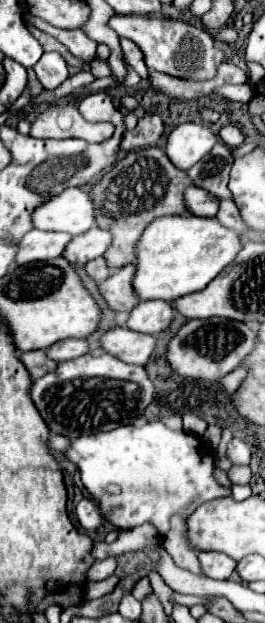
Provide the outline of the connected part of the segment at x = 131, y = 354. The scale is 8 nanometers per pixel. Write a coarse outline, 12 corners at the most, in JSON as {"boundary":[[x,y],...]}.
{"boundary":[[114,327],[100,337],[106,353],[146,365],[156,337]]}

